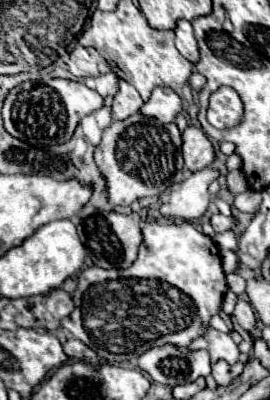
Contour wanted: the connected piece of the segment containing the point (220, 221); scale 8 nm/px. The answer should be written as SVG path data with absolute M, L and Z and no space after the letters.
M214 214L214 216L212 216L212 220L210 220L210 224L214 226L214 230L216 230L216 232L226 232L226 230L234 230L234 228L236 228L236 224L238 224L238 220L236 220L234 216Z

